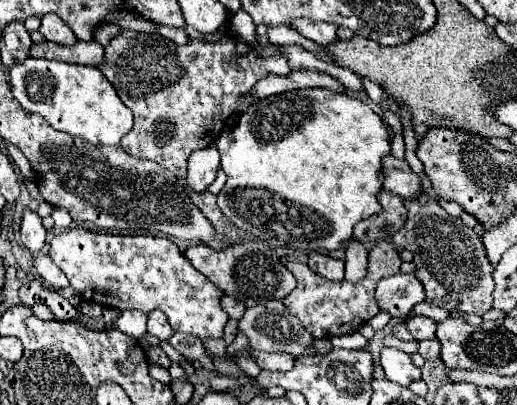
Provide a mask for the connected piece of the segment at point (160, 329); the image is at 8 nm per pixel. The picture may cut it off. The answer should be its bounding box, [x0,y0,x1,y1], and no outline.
[148,311,174,339]

